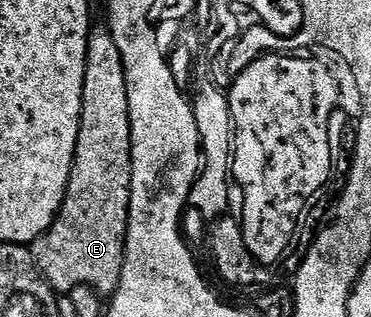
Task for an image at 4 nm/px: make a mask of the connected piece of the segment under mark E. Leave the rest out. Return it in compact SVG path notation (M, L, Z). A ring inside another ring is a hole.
M94 27L89 34L87 66L83 78L83 106L79 122L79 142L75 146L75 158L71 166L71 178L67 182L65 197L59 214L49 231L31 245L33 259L50 288L67 294L75 286L87 286L102 294L117 291L125 257L125 239L129 229L129 203L131 202L131 178L133 177L133 147L131 146L131 118L127 98L127 74L123 66L123 54L115 46L115 38L108 27Z

